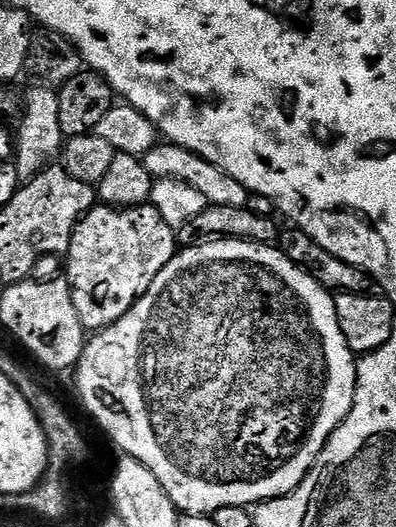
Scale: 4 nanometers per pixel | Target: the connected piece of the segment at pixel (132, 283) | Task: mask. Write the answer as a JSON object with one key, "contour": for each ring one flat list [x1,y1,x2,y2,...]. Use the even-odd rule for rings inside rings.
{"contour":[[95,205,78,220,70,239,65,278,70,284,70,296,78,319,87,332,97,333,111,327,124,313,134,308,138,298,150,287,150,282,172,261,176,254,172,227,162,219,154,207,139,205,119,210,117,207]]}

